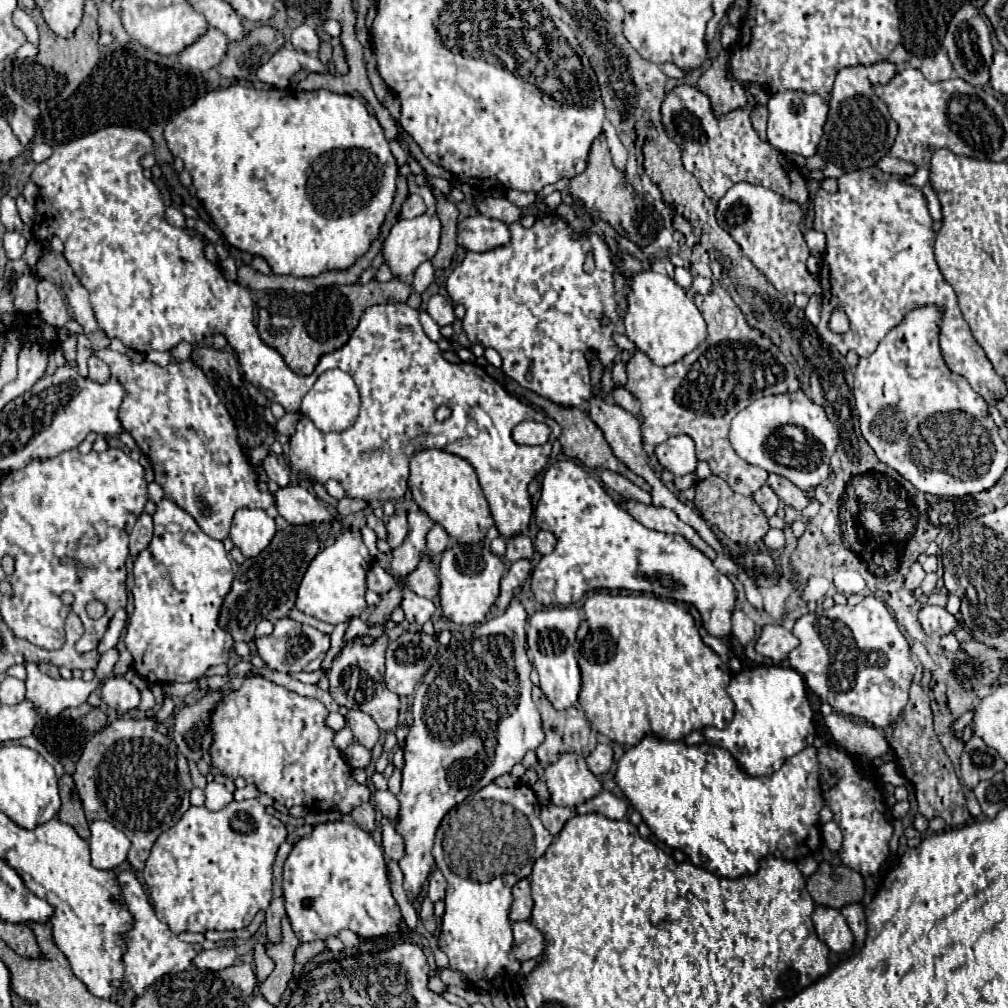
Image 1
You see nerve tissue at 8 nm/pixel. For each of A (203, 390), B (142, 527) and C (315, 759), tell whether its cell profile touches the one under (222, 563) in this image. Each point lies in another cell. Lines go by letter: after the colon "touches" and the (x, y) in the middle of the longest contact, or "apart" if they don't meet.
A: touches (192, 519)
B: touches (151, 538)
C: apart

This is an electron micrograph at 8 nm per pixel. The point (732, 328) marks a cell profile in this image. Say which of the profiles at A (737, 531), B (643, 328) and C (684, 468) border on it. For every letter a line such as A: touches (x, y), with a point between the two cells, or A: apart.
A: touches (730, 486)
B: touches (686, 354)
C: touches (687, 436)

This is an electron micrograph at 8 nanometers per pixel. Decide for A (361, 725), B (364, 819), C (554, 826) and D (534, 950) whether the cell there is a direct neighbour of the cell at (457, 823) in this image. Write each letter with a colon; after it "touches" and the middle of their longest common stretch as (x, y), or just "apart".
A: apart
B: apart
C: touches (543, 824)
D: touches (514, 944)

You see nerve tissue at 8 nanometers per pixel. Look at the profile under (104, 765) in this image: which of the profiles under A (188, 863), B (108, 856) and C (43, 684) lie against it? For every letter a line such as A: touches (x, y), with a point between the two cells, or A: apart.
A: touches (161, 833)
B: touches (119, 830)
C: apart

